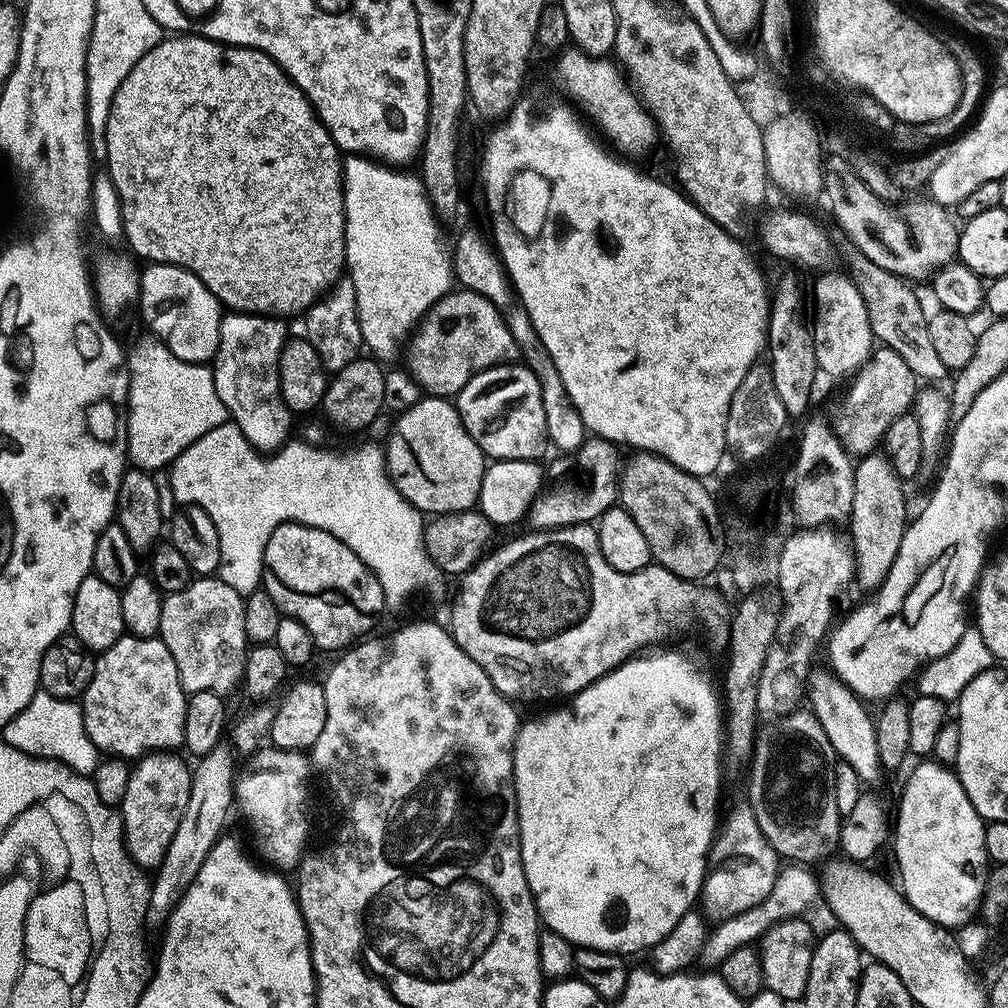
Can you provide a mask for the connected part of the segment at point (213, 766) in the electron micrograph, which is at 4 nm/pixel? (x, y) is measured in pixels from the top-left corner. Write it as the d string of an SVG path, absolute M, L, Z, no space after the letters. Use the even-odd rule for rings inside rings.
M221 746L195 761L186 814L182 814L182 822L178 822L178 831L166 850L166 858L155 869L150 880L150 902L146 906L145 929L160 930L168 924L180 899L186 894L186 890L190 890L190 882L198 878L198 870L202 870L206 854L210 854L210 850L225 831L224 823L228 820L228 811L234 808L234 781L238 776L238 772L232 769L232 756L234 757L234 752L231 747Z

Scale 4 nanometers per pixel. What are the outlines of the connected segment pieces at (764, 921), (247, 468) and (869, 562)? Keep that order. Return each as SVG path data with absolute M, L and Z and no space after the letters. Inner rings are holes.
M784 866L779 869L773 889L760 905L751 906L748 910L742 910L736 915L727 915L719 921L720 925L713 927L704 944L703 963L708 966L718 966L734 950L745 946L752 946L770 931L774 925L781 924L784 920L795 920L805 915L804 911L815 900L819 901L822 896L822 888L811 876L809 869L804 866Z
M231 422L214 426L198 442L186 446L167 469L177 505L195 506L210 514L218 530L220 566L218 578L242 597L261 587L264 574L264 551L270 534L279 524L298 523L324 529L354 550L362 562L406 562L416 560L416 546L423 541L423 513L411 505L391 483L386 468L385 451L374 442L346 454L328 452L322 446L288 442L279 450L265 454L257 450L246 434Z
M875 450L855 461L854 506L850 517L850 543L855 556L855 583L867 590L875 590L890 574L898 546L902 546L904 531L908 529L908 500L904 497L905 481L896 473L896 466L883 451Z

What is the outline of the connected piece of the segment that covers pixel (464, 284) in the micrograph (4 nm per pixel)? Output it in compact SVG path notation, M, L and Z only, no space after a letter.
M464 232L457 238L456 248L454 244L452 252L452 271L455 279L461 289L485 296L504 316L510 334L520 347L520 356L542 386L542 410L546 410L546 430L551 447L575 454L586 439L582 414L578 414L570 394L566 394L566 386L562 386L562 374L558 374L558 366L554 366L554 358L550 358L546 346L542 346L542 338L538 338L530 322L530 314L526 314L526 310L520 304L520 299L516 297L512 283L508 281L508 273L504 271L496 250L485 237L484 240L476 232Z

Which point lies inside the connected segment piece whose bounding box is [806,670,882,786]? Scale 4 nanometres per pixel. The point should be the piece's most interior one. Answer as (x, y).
(852, 730)

